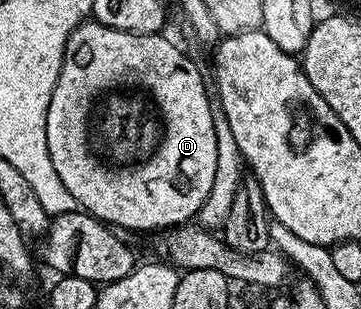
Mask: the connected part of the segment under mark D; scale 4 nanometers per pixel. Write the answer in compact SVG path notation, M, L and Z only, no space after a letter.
M95 20L81 22L75 32L68 37L58 84L54 84L54 96L50 96L50 108L46 112L46 144L50 144L50 160L54 160L54 169L58 171L62 184L66 184L66 192L74 196L76 205L81 211L121 231L163 232L195 219L210 192L210 184L214 184L214 167L218 165L218 140L214 140L213 103L208 103L208 90L204 87L204 78L200 75L199 68L170 39L164 37L163 33L122 32L106 28Z

